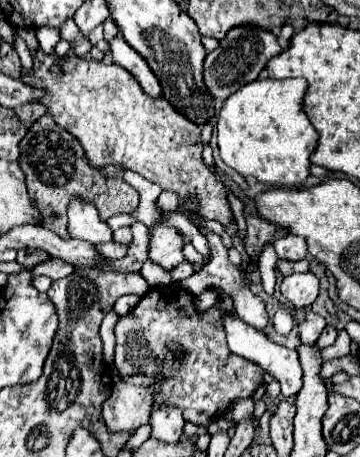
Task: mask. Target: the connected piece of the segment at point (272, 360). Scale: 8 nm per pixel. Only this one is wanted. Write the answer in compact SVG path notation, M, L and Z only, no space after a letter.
M228 315L224 319L224 327L226 327L226 337L228 337L228 347L232 353L246 357L250 361L258 361L258 365L264 365L264 369L268 373L272 373L276 377L276 381L280 381L282 385L282 395L296 395L300 391L302 385L302 369L300 369L300 361L298 361L298 353L290 351L282 345L272 343L262 331L250 327L248 323L240 321L240 317L236 315Z

